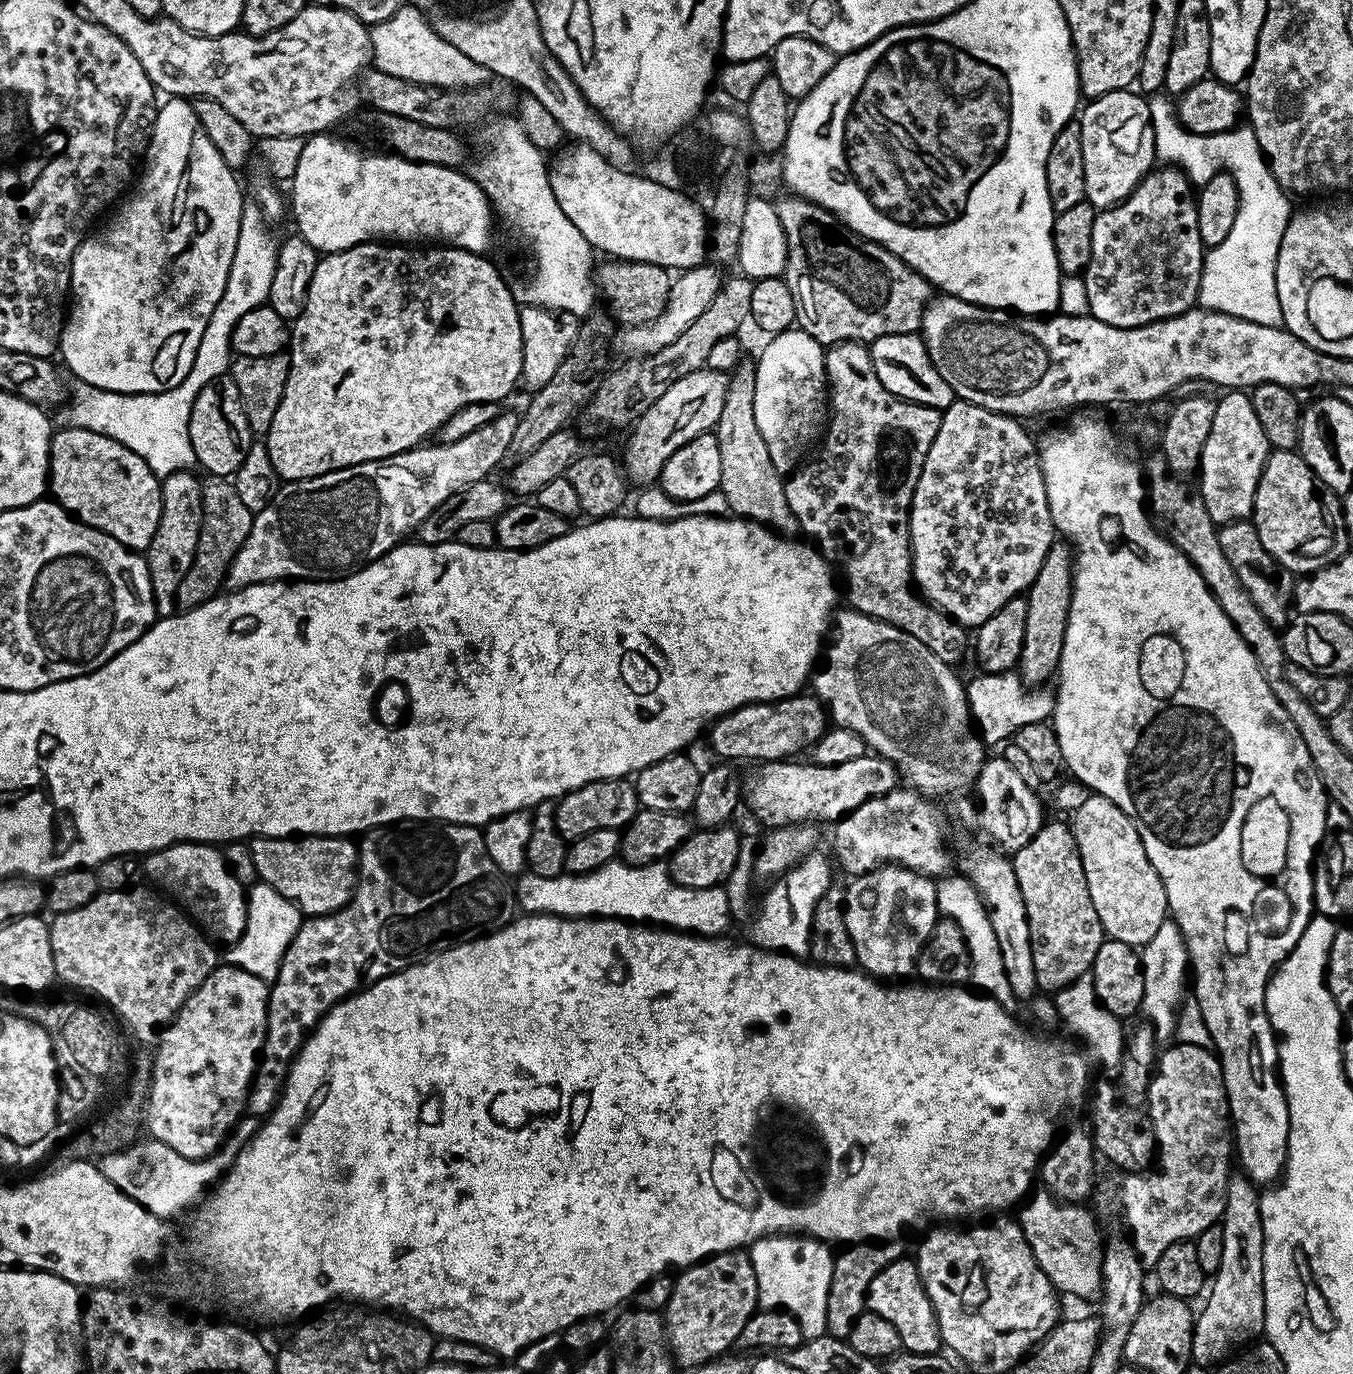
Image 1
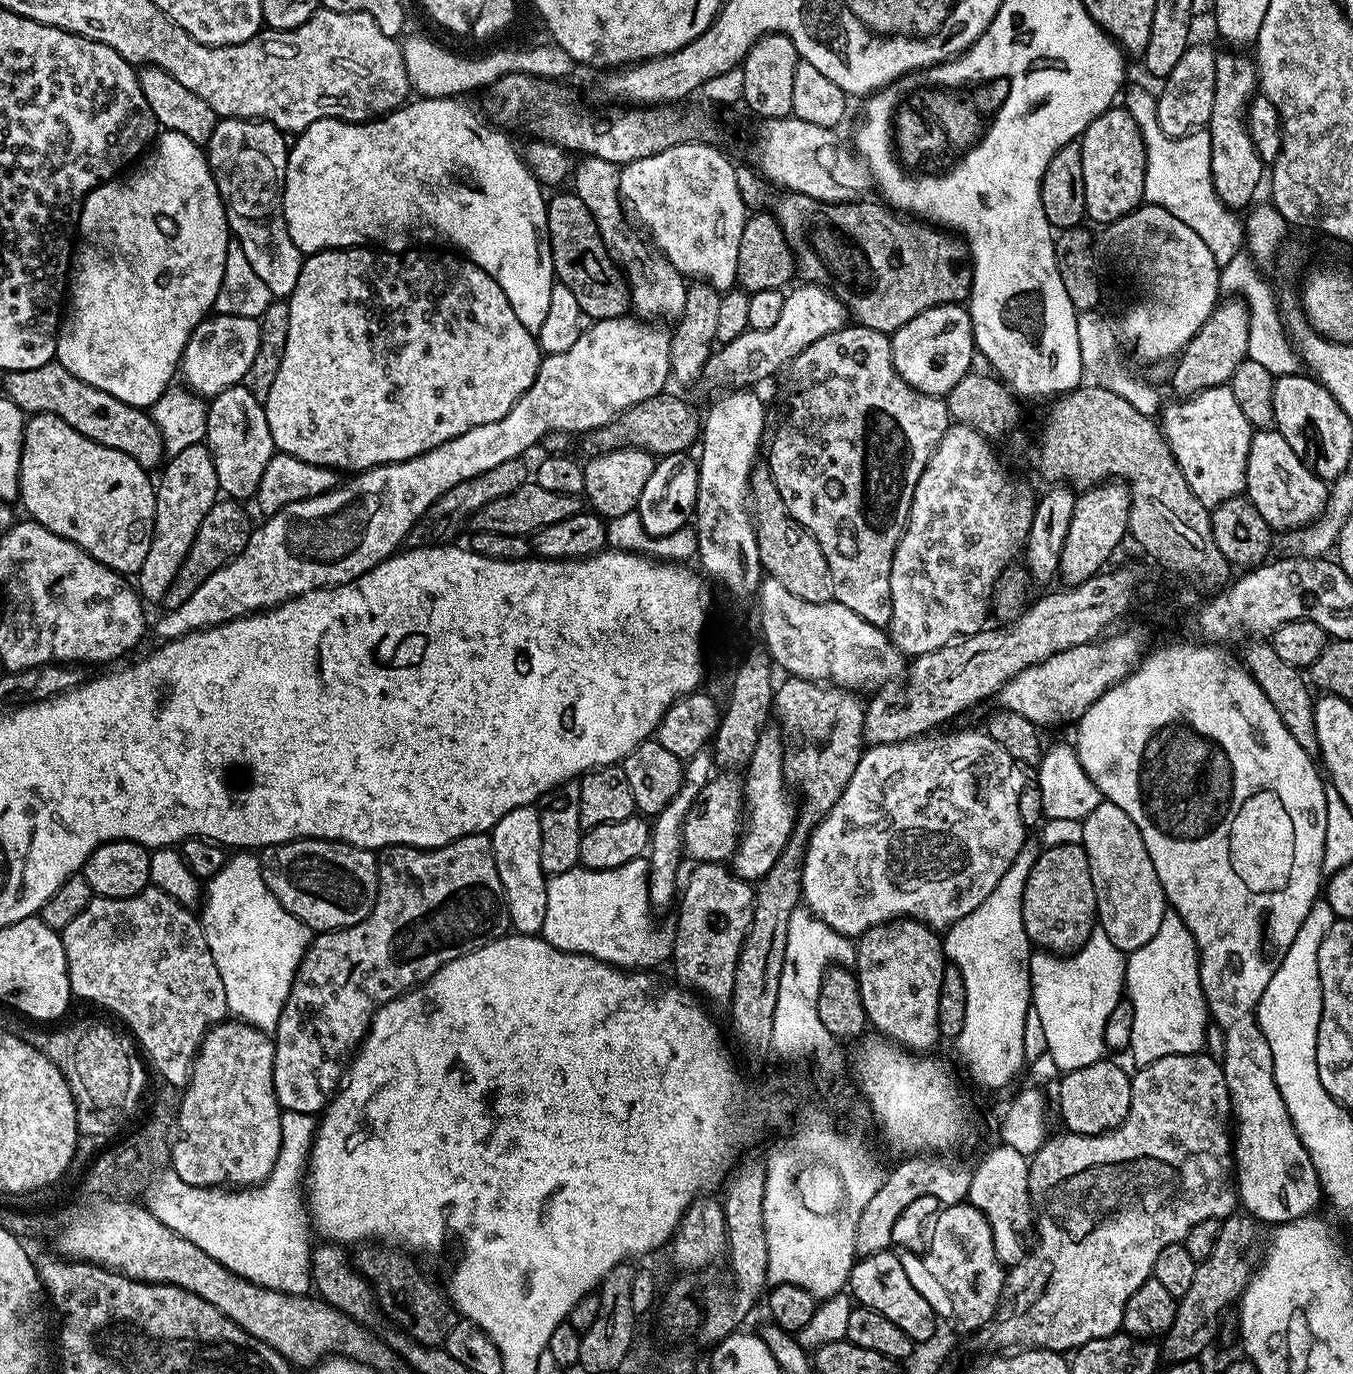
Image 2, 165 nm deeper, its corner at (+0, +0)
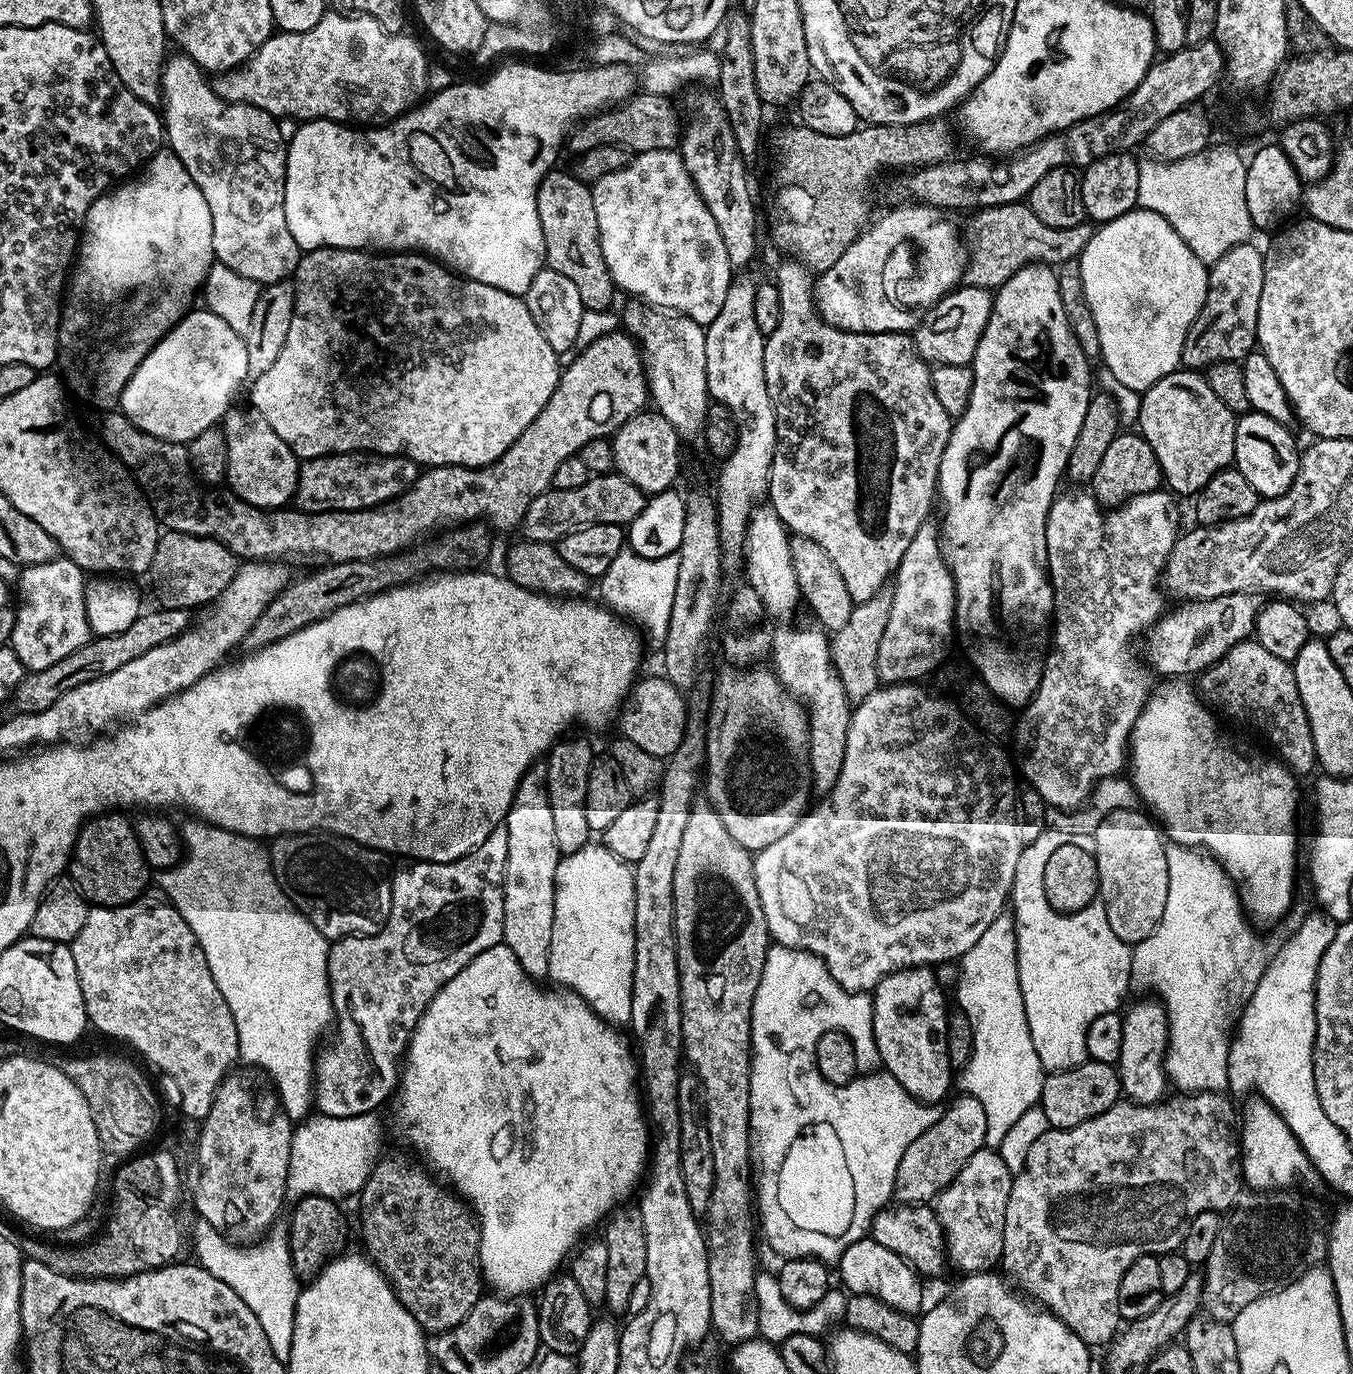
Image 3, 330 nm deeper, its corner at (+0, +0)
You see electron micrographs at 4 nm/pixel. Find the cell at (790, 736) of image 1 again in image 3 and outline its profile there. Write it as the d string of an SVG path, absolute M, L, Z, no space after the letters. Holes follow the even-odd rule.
M657 674L649 680L641 679L633 687L619 717L619 735L625 740L642 746L646 754L654 754L661 758L671 758L684 741L684 733L690 727L688 721L688 704L684 701L685 693L675 688L663 675Z

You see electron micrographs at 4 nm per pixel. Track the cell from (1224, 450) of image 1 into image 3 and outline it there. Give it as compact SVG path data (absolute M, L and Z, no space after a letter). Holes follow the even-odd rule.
M1177 370L1162 377L1154 386L1150 386L1140 397L1139 435L1150 442L1150 450L1158 458L1163 483L1173 493L1181 492L1189 498L1195 497L1222 469L1234 461L1234 430L1237 417L1210 390L1207 379L1196 370Z

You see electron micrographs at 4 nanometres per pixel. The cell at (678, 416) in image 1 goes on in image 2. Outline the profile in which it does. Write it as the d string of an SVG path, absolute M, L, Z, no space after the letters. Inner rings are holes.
M804 282L799 286L801 288L793 287L793 292L789 291L785 295L778 322L774 322L770 330L749 328L747 332L738 334L734 342L717 347L708 357L704 376L716 384L728 384L724 386L756 386L752 384L767 376L775 377L787 368L791 360L798 358L798 354L806 350L806 346L818 342L818 338L826 338L826 334L840 331L849 323L848 309L833 292L823 288L821 284Z

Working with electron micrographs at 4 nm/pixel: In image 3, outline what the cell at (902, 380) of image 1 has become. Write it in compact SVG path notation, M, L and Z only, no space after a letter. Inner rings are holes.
M957 287L941 298L924 315L924 320L914 329L914 343L918 354L929 365L967 364L971 365L972 355L980 341L980 335L986 330L992 313L993 293L986 288Z

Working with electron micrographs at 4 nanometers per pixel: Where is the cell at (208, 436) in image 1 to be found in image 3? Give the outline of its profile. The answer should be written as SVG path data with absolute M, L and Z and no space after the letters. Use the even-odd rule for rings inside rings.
M233 406L222 421L222 431L226 438L228 474L226 484L238 498L242 498L251 508L283 508L293 503L301 461L274 434L266 417L251 406Z

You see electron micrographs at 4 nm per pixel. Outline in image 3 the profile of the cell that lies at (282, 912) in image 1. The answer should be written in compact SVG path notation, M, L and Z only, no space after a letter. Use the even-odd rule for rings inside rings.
M199 818L189 819L188 825L183 825L184 859L174 868L159 873L159 891L167 896L168 901L175 906L178 914L186 918L186 926L194 930L194 938L198 938L198 946L202 946L202 954L206 954L206 966L210 966L210 974L214 974L214 982L218 982L218 990L222 990L222 998L226 998L226 1006L230 1006L230 1014L234 1014L234 1026L238 1030L238 1046L240 1047L240 1060L243 1063L253 1064L256 1068L268 1072L270 1079L276 1083L280 1091L280 1104L283 1115L293 1122L299 1122L309 1115L314 1108L314 1057L321 1043L320 1035L329 1031L334 1020L332 1010L332 995L328 985L328 950L330 941L304 917L290 902L290 898L282 890L278 878L272 869L272 857L269 849L264 848L259 839L251 836L239 836L236 832L222 830L213 824L206 824Z

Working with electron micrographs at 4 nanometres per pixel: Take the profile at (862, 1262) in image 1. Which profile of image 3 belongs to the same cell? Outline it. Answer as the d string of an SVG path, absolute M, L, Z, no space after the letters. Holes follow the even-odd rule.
M967 1094L957 1095L957 1100L949 1108L943 1109L942 1115L930 1130L918 1134L906 1154L902 1154L902 1162L898 1162L898 1170L894 1178L893 1197L902 1204L927 1205L935 1201L942 1189L948 1185L970 1162L970 1158L978 1149L985 1147L986 1110L982 1110L982 1102Z

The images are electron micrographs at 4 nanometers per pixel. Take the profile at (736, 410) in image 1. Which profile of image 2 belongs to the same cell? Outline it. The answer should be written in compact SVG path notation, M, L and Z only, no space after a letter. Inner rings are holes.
M757 466L752 470L750 507L756 522L761 569L768 576L778 578L782 586L786 586L790 594L802 598L802 602L828 603L834 594L834 586L826 554L822 554L822 546L818 546L808 529L792 517L790 510L786 510L786 502L782 502L782 494L778 494L778 486L774 486L772 471L766 466Z

